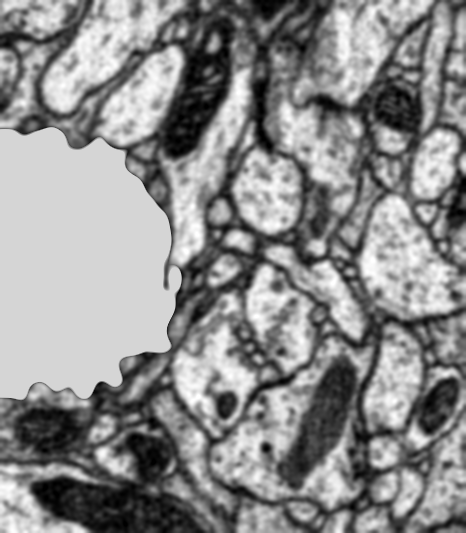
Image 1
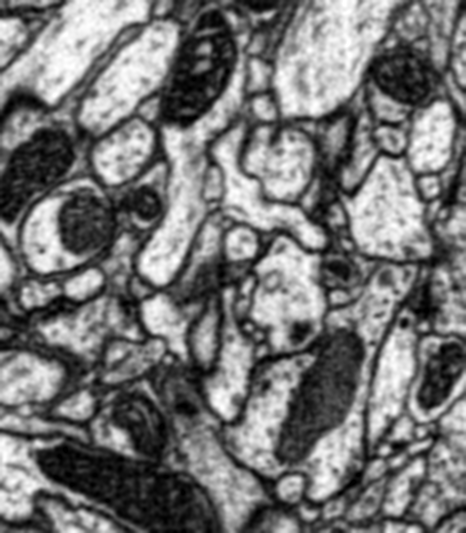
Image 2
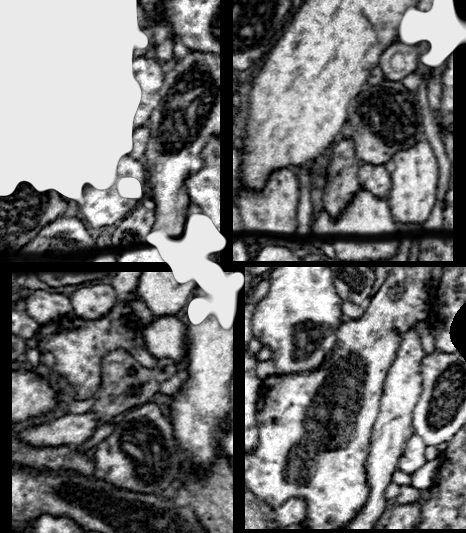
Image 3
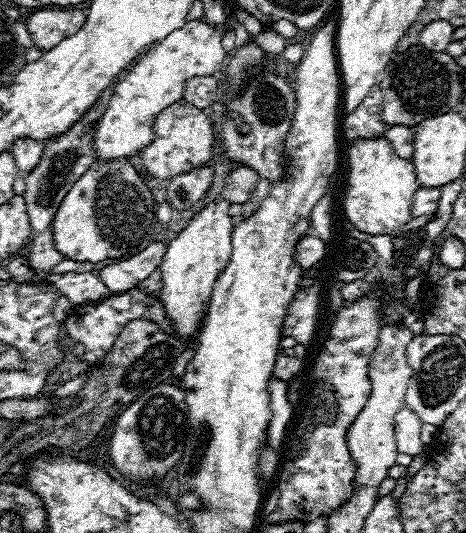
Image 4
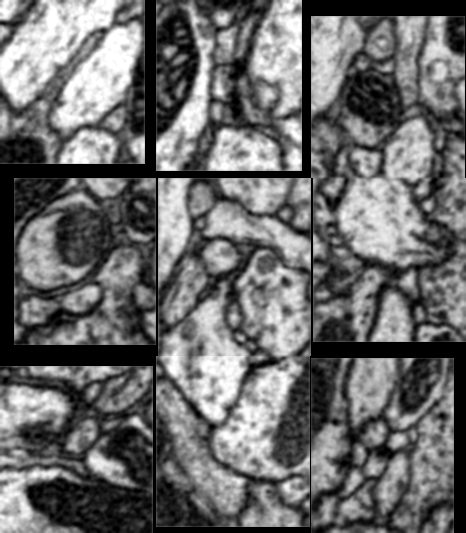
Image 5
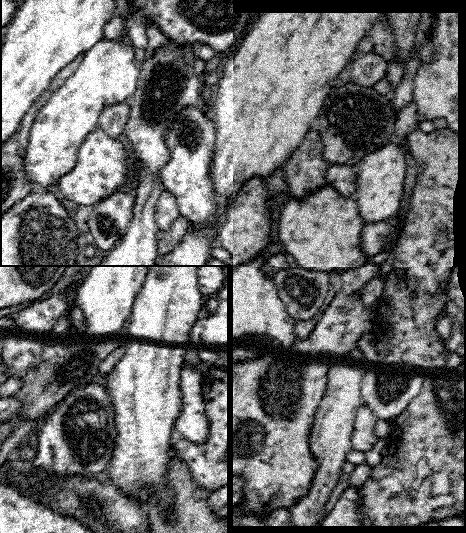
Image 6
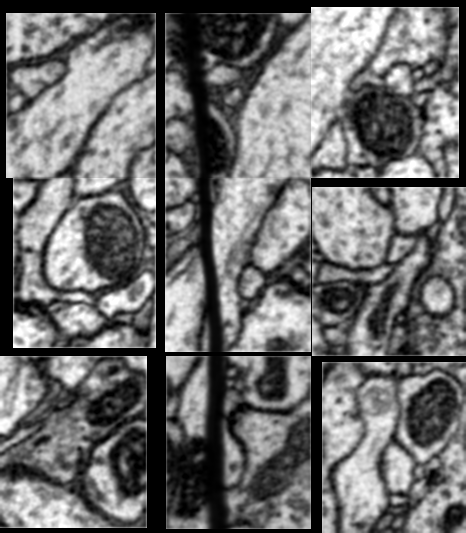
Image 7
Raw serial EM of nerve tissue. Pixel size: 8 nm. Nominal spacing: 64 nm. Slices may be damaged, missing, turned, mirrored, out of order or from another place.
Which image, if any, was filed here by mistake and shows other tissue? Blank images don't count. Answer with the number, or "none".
none

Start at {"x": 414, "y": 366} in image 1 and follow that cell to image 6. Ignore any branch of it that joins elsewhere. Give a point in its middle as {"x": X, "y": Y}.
{"x": 330, "y": 440}

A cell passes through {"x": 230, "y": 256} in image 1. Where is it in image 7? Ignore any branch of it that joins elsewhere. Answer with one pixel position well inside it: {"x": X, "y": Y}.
{"x": 253, "y": 281}

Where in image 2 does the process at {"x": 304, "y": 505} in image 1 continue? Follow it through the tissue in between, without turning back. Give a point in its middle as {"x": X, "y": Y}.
{"x": 290, "y": 489}

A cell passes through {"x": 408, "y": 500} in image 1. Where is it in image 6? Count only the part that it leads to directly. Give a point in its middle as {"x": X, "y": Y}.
{"x": 345, "y": 519}

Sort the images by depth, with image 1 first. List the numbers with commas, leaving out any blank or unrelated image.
1, 5, 2, 3, 6, 4, 7

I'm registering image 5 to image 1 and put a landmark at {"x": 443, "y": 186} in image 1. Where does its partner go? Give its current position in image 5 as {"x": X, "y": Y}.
{"x": 422, "y": 172}

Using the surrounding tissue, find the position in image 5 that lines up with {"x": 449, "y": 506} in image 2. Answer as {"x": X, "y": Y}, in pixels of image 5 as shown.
{"x": 435, "y": 512}

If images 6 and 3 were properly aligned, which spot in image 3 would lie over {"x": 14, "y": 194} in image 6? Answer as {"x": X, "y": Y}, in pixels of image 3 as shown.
{"x": 37, "y": 218}

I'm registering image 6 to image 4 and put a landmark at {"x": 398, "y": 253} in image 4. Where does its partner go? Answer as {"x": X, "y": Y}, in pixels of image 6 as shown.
{"x": 351, "y": 280}

